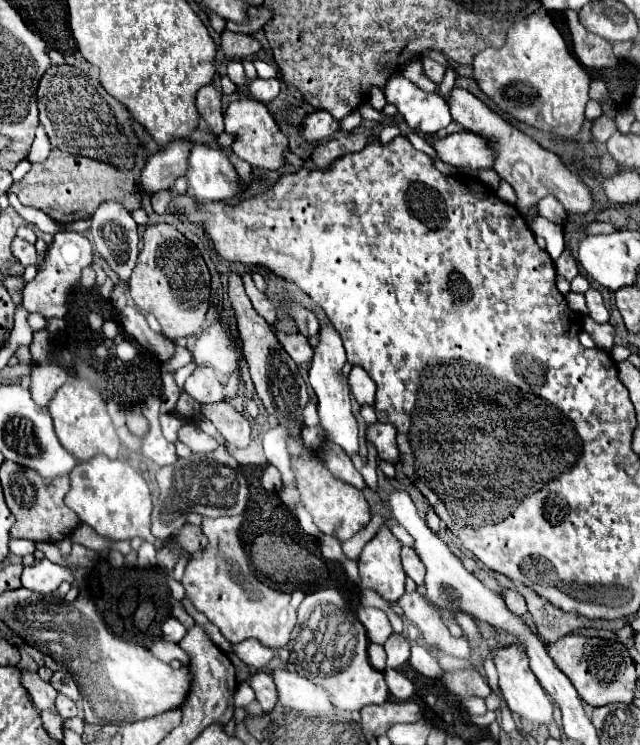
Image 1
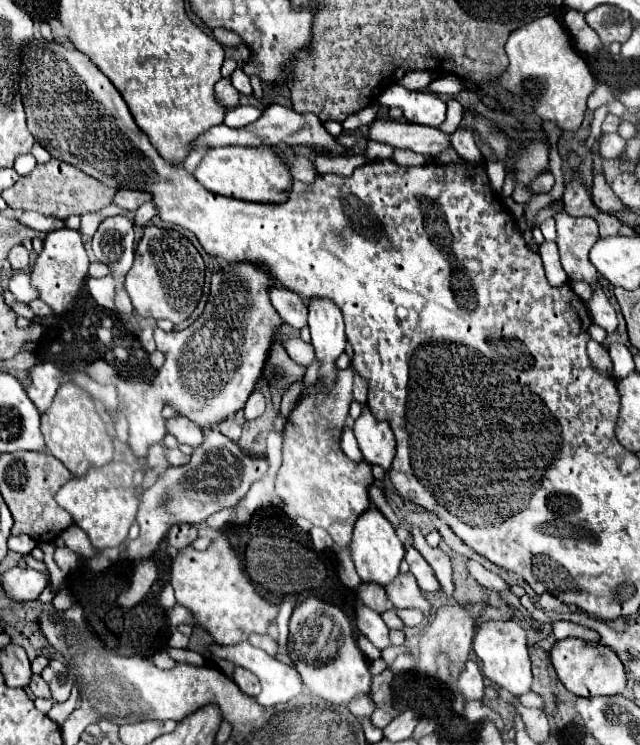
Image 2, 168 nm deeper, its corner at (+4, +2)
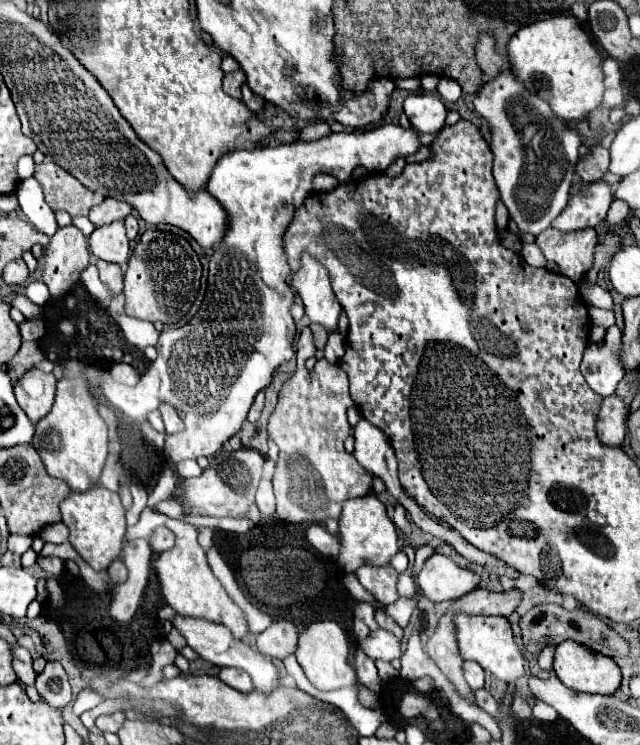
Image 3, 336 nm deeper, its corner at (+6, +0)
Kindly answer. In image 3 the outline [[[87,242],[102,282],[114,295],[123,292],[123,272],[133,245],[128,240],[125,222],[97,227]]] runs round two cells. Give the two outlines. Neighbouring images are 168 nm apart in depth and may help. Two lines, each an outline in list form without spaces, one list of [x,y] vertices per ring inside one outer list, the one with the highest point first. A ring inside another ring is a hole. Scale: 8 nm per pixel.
[[[114,221],[97,227],[87,237],[87,242],[92,259],[114,263],[125,270],[133,245],[132,241],[128,240],[125,222]]]
[[[95,259],[95,265],[102,282],[110,288],[114,295],[123,292],[123,272],[120,266],[107,261]]]

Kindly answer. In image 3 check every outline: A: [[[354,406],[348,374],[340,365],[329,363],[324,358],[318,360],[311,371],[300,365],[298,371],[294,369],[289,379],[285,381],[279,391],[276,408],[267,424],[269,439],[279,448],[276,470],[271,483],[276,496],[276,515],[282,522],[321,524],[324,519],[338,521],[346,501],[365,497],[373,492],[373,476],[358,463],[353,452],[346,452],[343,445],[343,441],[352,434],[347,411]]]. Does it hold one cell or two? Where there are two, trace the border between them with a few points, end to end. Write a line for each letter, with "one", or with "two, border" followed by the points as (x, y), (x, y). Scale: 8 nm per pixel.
A: one

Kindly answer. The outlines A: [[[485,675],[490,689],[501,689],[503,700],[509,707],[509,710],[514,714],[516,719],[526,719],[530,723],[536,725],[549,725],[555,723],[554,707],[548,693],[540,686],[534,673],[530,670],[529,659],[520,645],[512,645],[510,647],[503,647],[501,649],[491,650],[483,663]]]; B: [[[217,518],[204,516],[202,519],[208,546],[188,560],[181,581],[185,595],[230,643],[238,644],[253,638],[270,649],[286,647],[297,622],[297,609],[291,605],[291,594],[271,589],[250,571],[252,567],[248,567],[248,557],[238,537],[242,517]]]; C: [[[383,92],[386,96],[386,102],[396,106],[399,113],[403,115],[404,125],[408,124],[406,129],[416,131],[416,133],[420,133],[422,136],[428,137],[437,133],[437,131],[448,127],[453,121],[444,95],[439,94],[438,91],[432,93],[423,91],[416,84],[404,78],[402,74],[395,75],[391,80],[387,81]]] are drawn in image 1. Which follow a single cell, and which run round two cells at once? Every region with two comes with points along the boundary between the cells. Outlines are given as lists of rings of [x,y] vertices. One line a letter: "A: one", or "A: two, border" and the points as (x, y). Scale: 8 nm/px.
A: two, border (491, 653), (490, 656), (496, 670), (499, 687)
B: one
C: one

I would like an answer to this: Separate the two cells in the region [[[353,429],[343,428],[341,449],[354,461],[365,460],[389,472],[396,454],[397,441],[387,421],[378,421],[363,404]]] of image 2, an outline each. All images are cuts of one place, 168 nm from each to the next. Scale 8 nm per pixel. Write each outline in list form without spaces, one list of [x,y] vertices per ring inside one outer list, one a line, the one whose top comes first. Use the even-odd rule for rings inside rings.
[[[367,404],[355,419],[353,432],[363,460],[389,472],[396,454],[397,441],[387,421],[378,421]]]
[[[350,427],[343,428],[341,435],[341,449],[350,459],[353,459],[354,461],[363,460],[353,429],[350,429]]]

